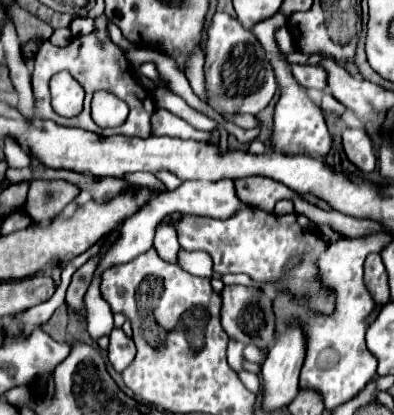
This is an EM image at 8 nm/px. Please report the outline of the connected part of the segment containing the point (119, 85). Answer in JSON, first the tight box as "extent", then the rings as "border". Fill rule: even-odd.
{"extent":[32,16,156,138],"border":[[[100,16],[94,22],[96,22],[96,32],[94,34],[72,38],[72,42],[66,48],[52,46],[50,42],[44,42],[40,46],[40,50],[36,54],[36,60],[34,60],[34,70],[32,70],[32,84],[34,84],[34,98],[36,98],[38,116],[54,120],[60,126],[76,126],[76,128],[82,128],[82,130],[96,132],[100,136],[124,135],[129,137],[146,136],[147,138],[150,136],[150,116],[156,110],[154,98],[148,90],[144,90],[142,86],[136,84],[134,68],[128,66],[128,62],[124,58],[124,52],[108,40],[108,34],[106,34],[108,18]],[[52,70],[68,70],[74,76],[74,80],[78,80],[82,84],[82,88],[86,92],[86,98],[84,98],[84,110],[78,116],[64,118],[64,116],[54,112],[54,108],[50,104],[50,86],[48,86],[48,82],[52,78]],[[96,90],[110,90],[118,98],[126,98],[126,104],[130,106],[130,114],[128,114],[128,118],[122,126],[118,126],[118,128],[100,128],[92,120],[92,116],[90,116],[90,98],[92,98],[92,92],[96,92]]]}

